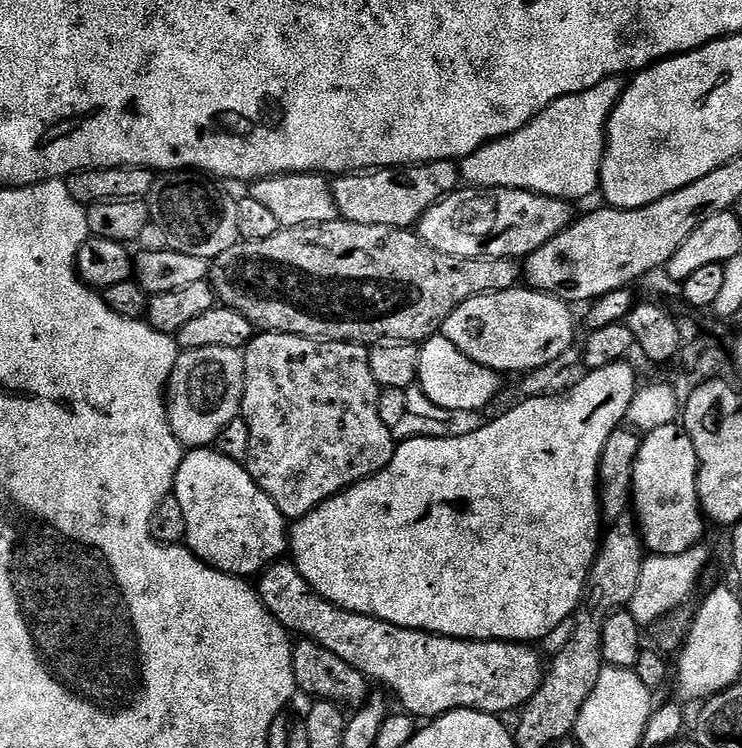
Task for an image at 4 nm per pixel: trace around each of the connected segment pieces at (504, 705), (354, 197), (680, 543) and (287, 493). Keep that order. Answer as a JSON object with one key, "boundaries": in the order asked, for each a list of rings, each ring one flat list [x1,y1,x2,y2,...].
{"boundaries":[[[277,562,269,564,258,577,260,601,266,606,268,613,272,615,282,627,284,627,285,632,289,634,295,634,295,632,297,632,297,637,318,642,326,650,338,654,338,658,342,658,342,662,354,666,354,670,358,670,364,676,367,676,369,681,376,682,376,680,378,680,380,683,385,684,385,686,388,687,398,699,400,699,400,704,404,707,401,709,413,718,421,718,420,716,425,716,425,721,431,722,435,720,437,716,444,716,447,712,459,712,461,710,484,712,487,716,500,718,505,715,503,712,513,711,512,713,515,713,517,710,523,708,525,704,530,702,530,698,534,698,538,686,542,686,546,664,545,661,540,661,540,656,534,649,532,649,535,647,533,647,531,643,509,642,507,640,459,640,453,636,436,636,433,632,423,632,420,628,403,628,402,626,394,626,385,620,379,620,373,616,367,616,366,614,351,612,345,608,339,608,336,604,332,604,326,598,322,598,318,595,318,593,310,586,310,582,306,582,306,578,302,578,302,574,296,569,295,563,284,563,285,562]],[[432,160,429,164,405,164,403,168,340,174,331,181,334,202,343,219,355,224,407,229,419,225,426,210,457,191,461,184,460,170,454,160]],[[679,423,658,426,658,430,643,433,638,458,634,462,632,508,636,523,640,526,640,539,653,556,682,555,704,540,706,517,700,510,698,498,698,458,694,442,690,442,690,434,686,434]],[[261,331,253,335,252,341,248,343,247,348,243,349,242,355,244,357,244,397,240,403,240,416,246,422,246,426,250,426,250,450,246,467,256,485,272,499,274,506,278,506,280,513,289,521,301,520,322,502,337,496,339,492,352,487,359,480,365,480,367,476,380,472,390,462,390,458,396,452,397,442,392,439,392,430,384,425,382,418,378,418,378,398,382,389,370,370,370,358,365,345,353,344,346,340,321,342,285,332]]]}

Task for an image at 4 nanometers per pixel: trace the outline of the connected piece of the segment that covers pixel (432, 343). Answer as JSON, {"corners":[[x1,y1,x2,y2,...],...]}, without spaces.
{"corners":[[437,334,419,345,418,383,426,397,454,414,476,412,484,408,500,392,501,373,471,360,454,342]]}

